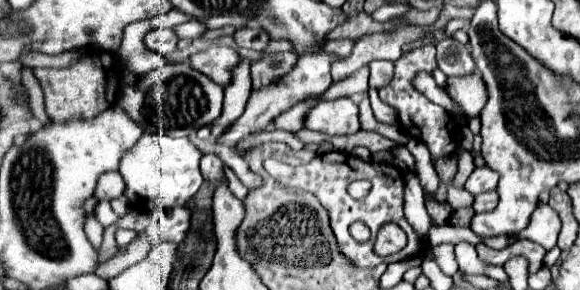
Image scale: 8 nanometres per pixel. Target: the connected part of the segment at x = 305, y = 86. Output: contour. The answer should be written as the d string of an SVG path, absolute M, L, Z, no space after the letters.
M327 52L301 55L286 76L282 76L280 80L270 82L270 84L264 86L264 88L254 88L254 90L252 90L244 114L236 120L234 126L230 126L230 128L226 130L226 134L224 134L218 142L224 142L224 144L234 146L238 140L242 140L244 136L248 136L250 132L264 130L266 124L268 124L268 120L274 120L278 114L286 112L286 110L292 108L294 104L324 94L324 92L330 88L330 84L332 84L330 73L331 65L339 59L339 56Z

